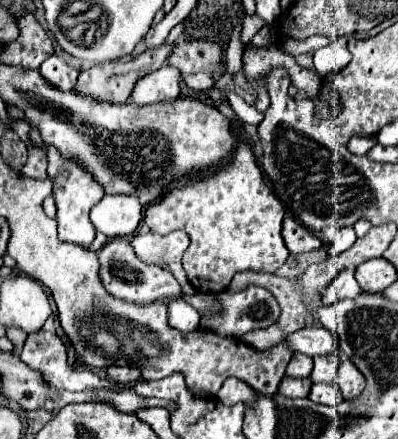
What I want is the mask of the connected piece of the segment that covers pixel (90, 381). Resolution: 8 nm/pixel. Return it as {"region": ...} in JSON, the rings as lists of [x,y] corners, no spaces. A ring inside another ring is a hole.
{"region":[[[37,331],[27,335],[21,361],[25,361],[31,369],[41,371],[43,377],[53,385],[69,391],[83,391],[87,387],[105,387],[105,389],[119,389],[109,379],[99,379],[95,371],[75,371],[67,367],[67,351],[63,341],[49,331]]]}

